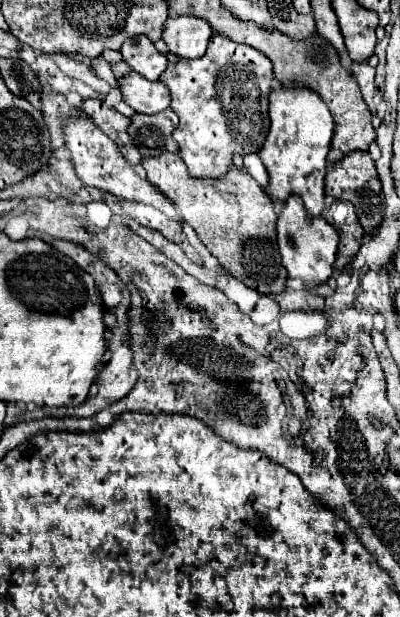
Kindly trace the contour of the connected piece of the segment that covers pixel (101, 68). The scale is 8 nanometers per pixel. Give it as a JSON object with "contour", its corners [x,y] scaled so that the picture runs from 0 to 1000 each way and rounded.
{"contour":[[[255,89],[235,92],[235,96],[230,96],[230,102],[225,102],[225,109],[230,109],[230,115],[235,115],[250,128],[270,131],[283,143],[298,143],[295,138],[290,138],[290,125],[285,125],[285,118],[280,118],[280,112],[275,112],[270,99],[265,99]]]}

